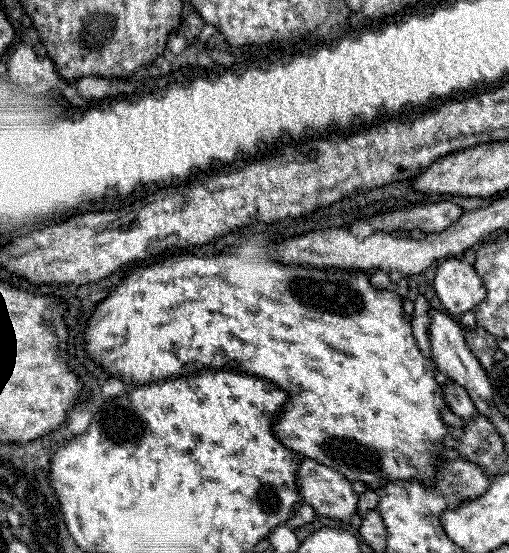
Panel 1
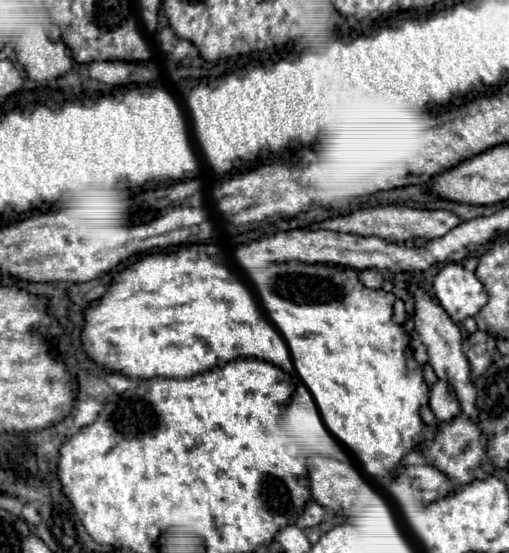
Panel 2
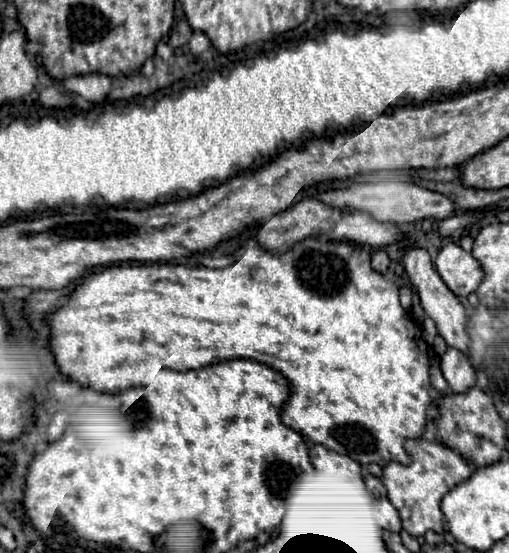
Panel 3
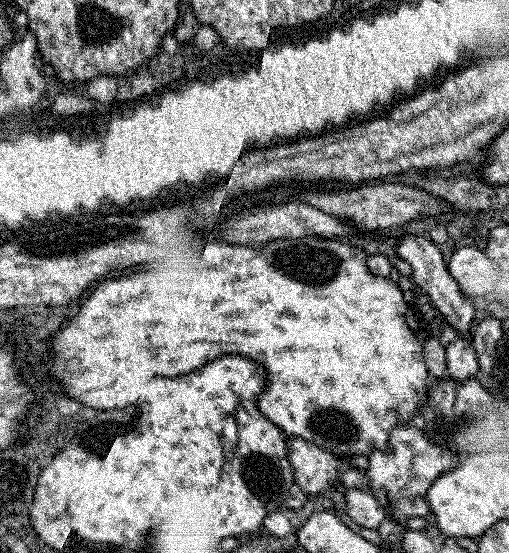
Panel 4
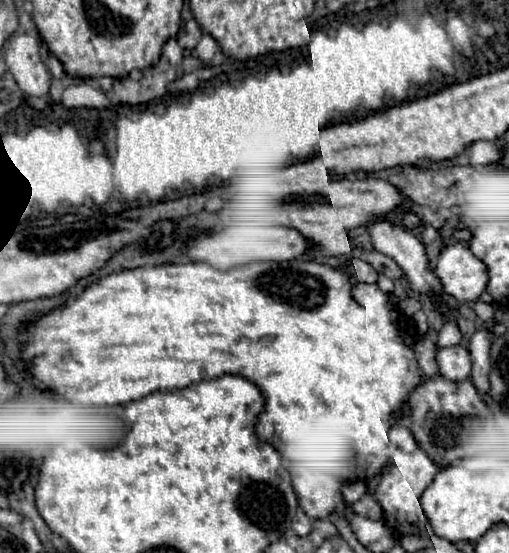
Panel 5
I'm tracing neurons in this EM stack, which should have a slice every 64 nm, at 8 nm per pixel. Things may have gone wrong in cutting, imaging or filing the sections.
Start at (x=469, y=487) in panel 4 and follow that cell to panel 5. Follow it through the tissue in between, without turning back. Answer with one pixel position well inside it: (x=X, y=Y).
(x=466, y=499)

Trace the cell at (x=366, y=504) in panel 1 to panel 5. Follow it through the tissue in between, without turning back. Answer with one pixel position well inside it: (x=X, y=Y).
(x=367, y=506)

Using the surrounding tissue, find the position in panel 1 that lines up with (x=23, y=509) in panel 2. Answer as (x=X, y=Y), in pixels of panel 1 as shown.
(x=8, y=515)

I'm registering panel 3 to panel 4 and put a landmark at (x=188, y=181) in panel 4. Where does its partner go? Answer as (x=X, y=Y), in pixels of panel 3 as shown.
(x=188, y=187)

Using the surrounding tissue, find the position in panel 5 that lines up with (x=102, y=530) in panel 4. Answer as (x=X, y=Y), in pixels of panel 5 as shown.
(x=99, y=546)

